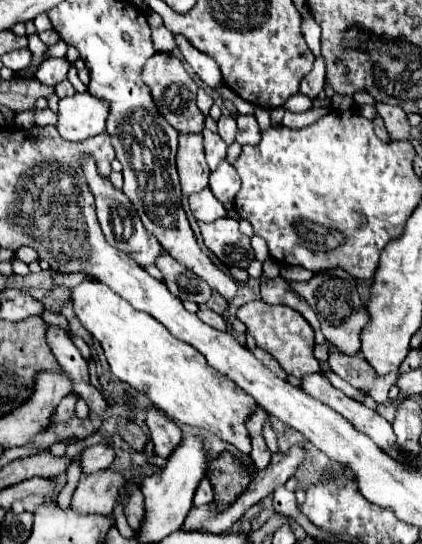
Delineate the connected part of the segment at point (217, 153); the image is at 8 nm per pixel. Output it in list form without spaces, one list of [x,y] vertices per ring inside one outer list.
[[[202,128],[202,136],[204,136],[204,150],[206,150],[206,160],[210,170],[216,170],[218,162],[222,158],[226,158],[226,144],[224,140],[218,136],[218,132],[212,132],[210,128]]]

